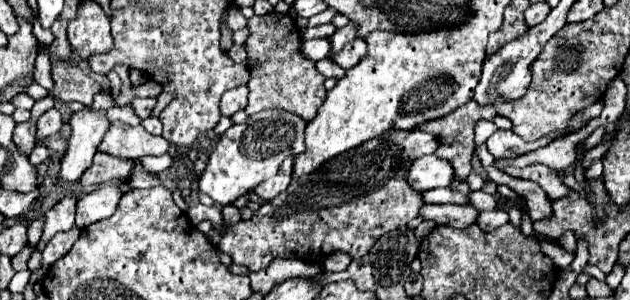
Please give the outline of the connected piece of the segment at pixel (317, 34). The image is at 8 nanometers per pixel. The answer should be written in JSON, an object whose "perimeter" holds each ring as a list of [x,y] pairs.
{"perimeter":[[[332,22],[322,24],[322,26],[314,26],[314,28],[306,28],[302,30],[302,38],[304,40],[312,40],[312,38],[328,38],[330,34],[334,34],[336,28],[332,26]]]}

